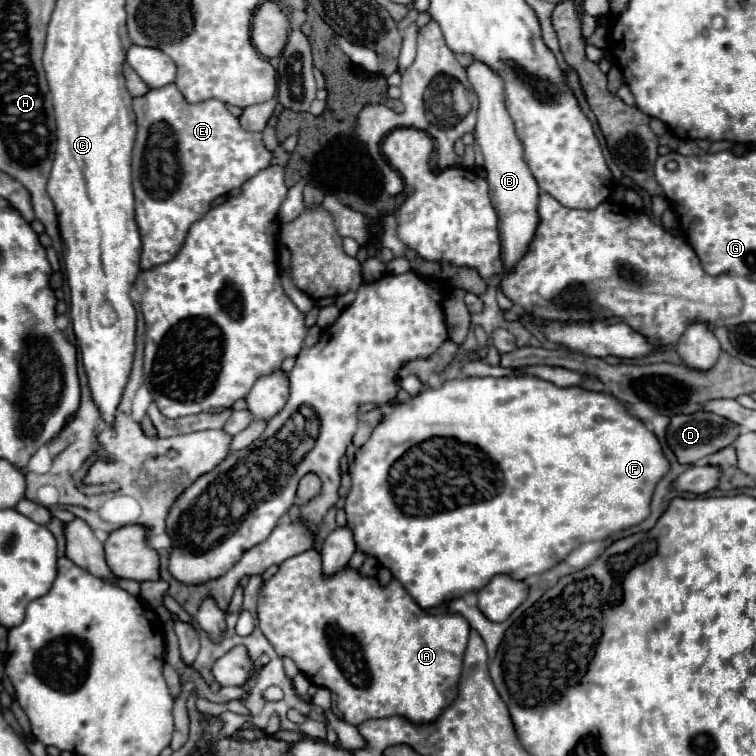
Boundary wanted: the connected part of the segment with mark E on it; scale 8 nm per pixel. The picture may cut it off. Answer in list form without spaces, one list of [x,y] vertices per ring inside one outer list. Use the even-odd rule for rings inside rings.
[[[167,85],[167,87],[161,87],[161,89],[151,89],[147,95],[143,97],[135,97],[133,99],[133,111],[137,115],[137,139],[135,139],[135,147],[133,147],[133,193],[135,193],[135,223],[139,227],[139,233],[141,233],[141,243],[143,243],[143,251],[141,251],[141,271],[147,271],[147,269],[153,269],[157,265],[163,265],[163,263],[169,263],[177,251],[181,249],[183,241],[185,241],[185,235],[189,231],[189,227],[201,219],[207,211],[209,211],[209,205],[211,201],[215,201],[217,197],[221,195],[227,195],[231,189],[239,189],[247,179],[255,177],[261,169],[269,167],[271,165],[271,151],[265,149],[263,141],[261,141],[261,133],[251,133],[251,131],[245,131],[239,121],[227,111],[227,107],[217,101],[217,99],[209,99],[209,101],[203,101],[203,103],[187,103],[183,99],[183,95],[179,93],[179,89],[175,85]]]

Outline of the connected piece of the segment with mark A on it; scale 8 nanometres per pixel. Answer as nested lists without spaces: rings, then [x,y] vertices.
[[[313,549],[299,553],[287,561],[283,561],[279,565],[279,571],[261,587],[259,599],[257,599],[257,611],[259,611],[259,627],[263,631],[263,635],[269,639],[269,643],[275,647],[275,651],[281,657],[291,657],[295,661],[295,665],[299,667],[299,671],[303,675],[307,675],[307,679],[311,683],[315,683],[317,687],[327,687],[331,693],[337,695],[337,709],[343,713],[343,719],[355,727],[359,727],[359,723],[367,721],[367,719],[385,719],[385,717],[405,717],[415,725],[423,725],[423,723],[433,723],[435,719],[439,719],[439,715],[457,699],[459,695],[459,679],[461,679],[461,669],[463,669],[463,655],[467,649],[467,639],[469,639],[469,623],[461,617],[461,615],[427,615],[403,589],[403,585],[393,579],[387,587],[379,587],[375,579],[369,577],[361,577],[357,571],[345,567],[343,571],[339,571],[333,577],[325,577],[321,573],[321,555]]]

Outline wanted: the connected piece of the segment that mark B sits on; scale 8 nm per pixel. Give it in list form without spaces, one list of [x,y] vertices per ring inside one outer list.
[[[473,61],[467,67],[469,83],[479,99],[477,111],[477,127],[475,127],[475,143],[481,147],[485,159],[485,171],[489,181],[489,193],[493,207],[499,215],[499,237],[501,237],[501,259],[505,267],[513,267],[521,255],[527,251],[527,245],[533,239],[535,227],[539,223],[537,217],[537,199],[539,185],[531,175],[525,159],[523,159],[523,143],[515,135],[515,123],[511,123],[511,115],[507,115],[505,95],[503,95],[503,79],[491,71],[485,63]]]

